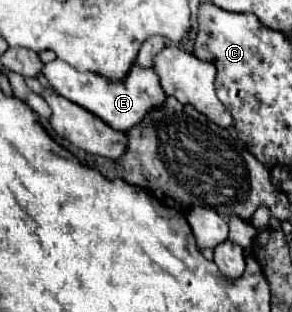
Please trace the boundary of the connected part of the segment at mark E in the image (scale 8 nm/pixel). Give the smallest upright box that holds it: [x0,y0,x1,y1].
[42,58,166,132]

